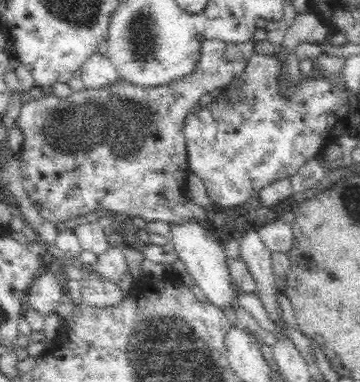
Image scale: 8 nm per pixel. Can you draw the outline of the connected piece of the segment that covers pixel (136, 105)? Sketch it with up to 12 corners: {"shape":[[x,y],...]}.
{"shape":[[205,40],[171,85],[21,105],[40,215],[198,220],[182,124],[254,40]]}

